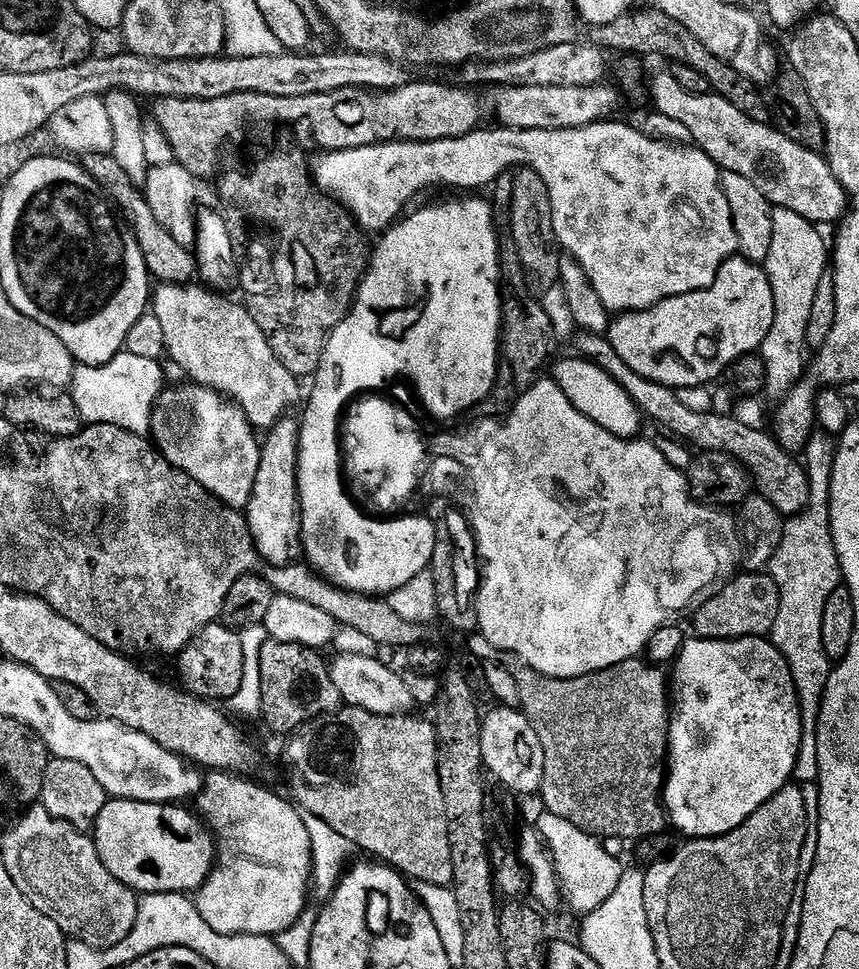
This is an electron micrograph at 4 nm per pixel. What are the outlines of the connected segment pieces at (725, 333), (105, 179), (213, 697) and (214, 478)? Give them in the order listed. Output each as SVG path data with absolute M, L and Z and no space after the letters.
M739 254L731 256L729 260L723 264L718 270L716 280L708 288L703 288L697 292L691 292L690 294L682 294L681 296L672 296L668 300L658 302L652 308L644 308L640 312L625 312L617 315L615 319L611 321L610 327L606 333L606 337L609 342L613 344L614 350L618 352L618 355L631 370L636 371L638 374L642 374L642 378L648 379L650 382L658 382L662 386L667 388L686 388L686 387L700 387L711 385L711 380L716 380L727 373L728 367L734 363L738 358L743 356L753 355L764 344L765 338L770 334L770 330L774 326L774 290L772 289L772 283L768 277L767 271L761 265L750 262L745 256Z
M88 154L83 157L82 163L138 238L138 246L142 246L142 258L146 258L149 277L160 284L193 283L198 276L195 251L179 244L170 235L170 230L166 230L166 226L154 218L154 210L150 210L150 202L144 199L141 185L130 174L126 174L122 166L118 166L111 154Z
M227 623L207 624L204 631L179 653L179 683L191 695L209 702L231 702L234 694L242 687L244 673L244 655L242 654L242 638L240 632L233 630Z
M191 382L169 387L156 403L150 436L172 467L194 478L226 507L247 509L258 478L261 441L244 411L227 396Z

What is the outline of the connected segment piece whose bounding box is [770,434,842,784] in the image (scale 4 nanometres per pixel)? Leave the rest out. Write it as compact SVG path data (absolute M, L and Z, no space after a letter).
M827 434L813 435L809 441L806 467L812 486L812 501L807 511L791 517L785 523L780 548L773 554L770 563L772 581L780 591L778 618L772 627L770 639L782 658L786 658L800 699L802 742L795 779L801 784L815 784L820 779L818 718L834 667L826 654L826 646L822 644L822 614L826 614L826 602L830 602L830 596L842 584L840 555L836 552L832 537L832 461L837 447L837 441Z

